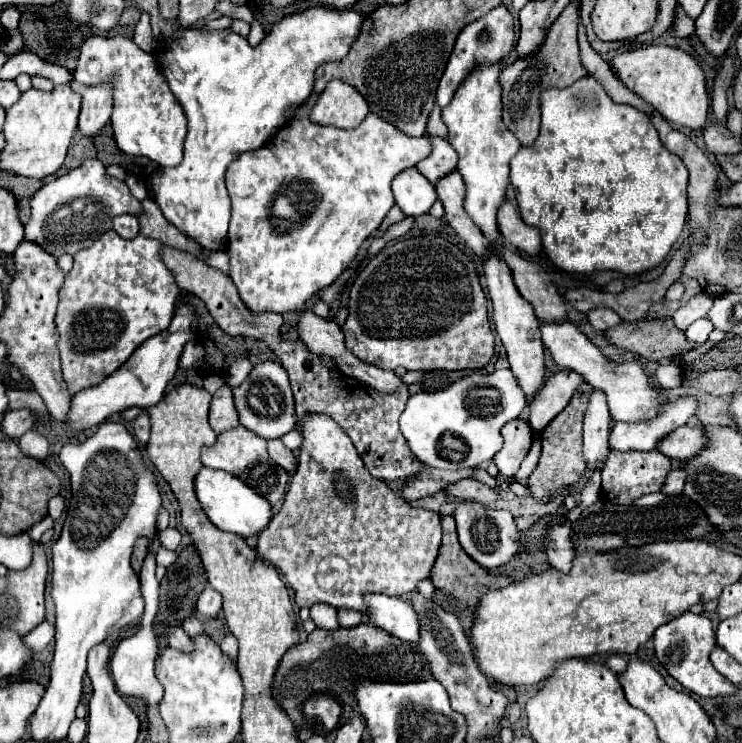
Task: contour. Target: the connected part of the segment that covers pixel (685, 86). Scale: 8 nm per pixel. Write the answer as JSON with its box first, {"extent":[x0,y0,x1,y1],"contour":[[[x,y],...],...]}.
{"extent":[610,46,710,128],"contour":[[[644,46],[614,56],[610,60],[610,66],[628,90],[640,94],[646,102],[650,102],[650,106],[654,106],[668,122],[684,128],[704,126],[710,108],[704,72],[698,62],[684,50],[670,46]]]}

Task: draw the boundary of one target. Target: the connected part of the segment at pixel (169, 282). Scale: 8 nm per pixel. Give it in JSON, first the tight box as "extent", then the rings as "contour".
{"extent":[54,230,180,396],"contour":[[[110,230],[94,246],[74,254],[74,266],[58,292],[60,302],[54,318],[62,376],[70,396],[100,384],[144,340],[170,326],[180,290],[160,258],[160,246],[160,240],[142,234],[124,240]]]}

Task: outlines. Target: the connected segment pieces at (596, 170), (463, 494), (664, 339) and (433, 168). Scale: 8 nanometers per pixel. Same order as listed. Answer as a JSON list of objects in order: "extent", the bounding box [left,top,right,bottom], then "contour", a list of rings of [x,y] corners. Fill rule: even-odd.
[{"extent":[510,76,688,274],"contour":[[[590,76],[574,82],[574,86],[550,88],[550,90],[542,92],[540,136],[536,138],[534,146],[522,146],[518,150],[518,154],[510,160],[510,182],[516,190],[516,200],[518,200],[518,210],[520,210],[522,220],[528,226],[534,226],[540,230],[542,248],[544,248],[546,256],[564,272],[586,274],[586,272],[596,272],[596,270],[618,270],[622,274],[640,274],[640,272],[652,270],[664,262],[664,258],[672,250],[674,242],[680,238],[684,220],[688,214],[688,194],[686,194],[688,170],[686,170],[684,162],[676,154],[668,152],[662,146],[658,132],[646,114],[642,114],[640,110],[636,110],[632,106],[612,102],[612,98],[604,92],[604,88],[598,82],[594,82],[594,78],[590,78]]]},{"extent":[442,478,498,504],"contour":[[[466,478],[456,484],[444,486],[442,492],[446,494],[448,500],[472,500],[472,502],[480,502],[480,504],[492,504],[498,500],[496,490],[490,490],[488,486],[484,486],[482,482],[478,482],[474,478]]]},{"extent":[604,318,694,362],"contour":[[[672,318],[640,320],[634,324],[620,324],[604,332],[604,338],[618,348],[630,350],[648,360],[660,362],[662,358],[672,358],[678,350],[692,350],[694,346],[686,342],[682,330],[678,330]]]},{"extent":[416,138,458,186],"contour":[[[432,138],[432,152],[428,158],[420,160],[416,164],[416,168],[436,186],[438,178],[444,178],[446,174],[456,170],[456,162],[458,162],[458,154],[456,150],[442,138]]]}]

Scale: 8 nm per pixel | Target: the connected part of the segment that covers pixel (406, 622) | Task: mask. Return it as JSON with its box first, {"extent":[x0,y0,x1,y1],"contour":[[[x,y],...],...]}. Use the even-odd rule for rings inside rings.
{"extent":[364,594,420,642],"contour":[[[366,594],[364,598],[368,604],[368,614],[364,616],[366,622],[394,634],[400,640],[418,642],[420,622],[408,598],[382,596],[382,594]]]}

